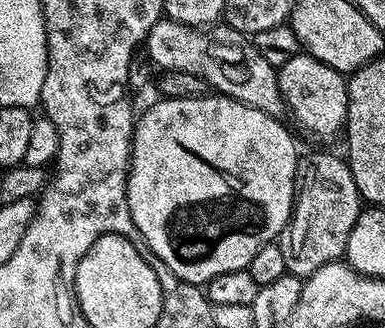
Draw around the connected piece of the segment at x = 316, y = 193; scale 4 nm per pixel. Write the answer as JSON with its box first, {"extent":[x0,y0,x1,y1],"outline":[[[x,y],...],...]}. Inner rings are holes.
{"extent":[280,154,364,280],"outline":[[[310,154],[301,159],[300,166],[304,173],[296,186],[294,213],[281,235],[280,245],[286,272],[305,280],[316,272],[316,268],[324,268],[324,264],[339,261],[345,255],[348,236],[352,236],[352,228],[364,209],[364,203],[345,157]]]}

